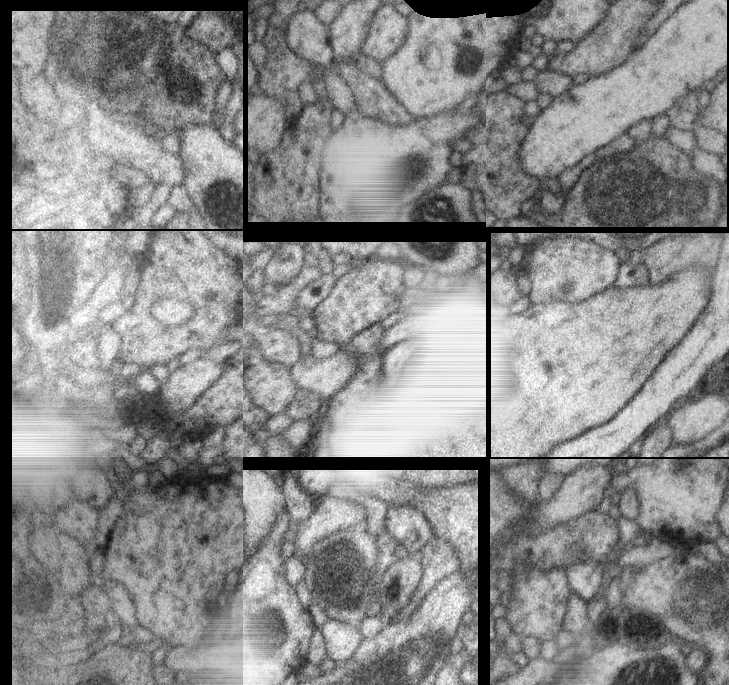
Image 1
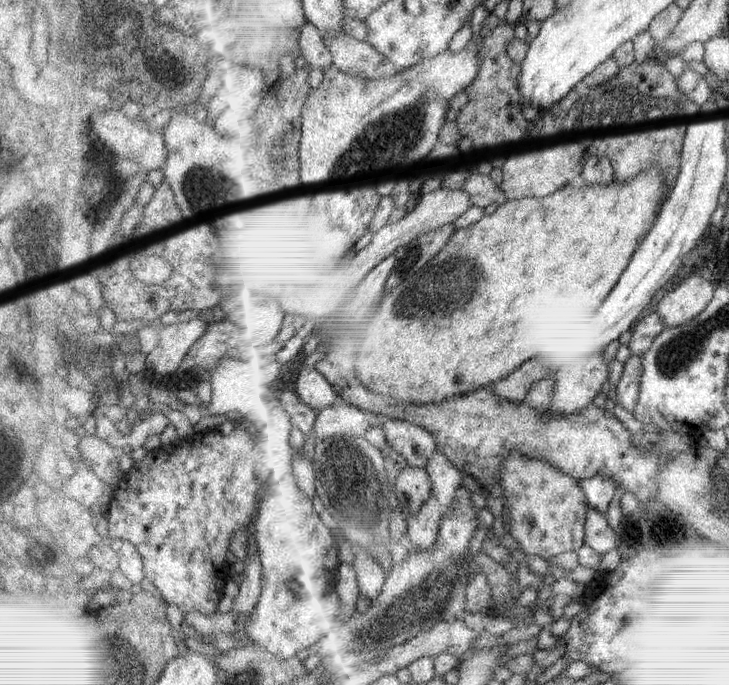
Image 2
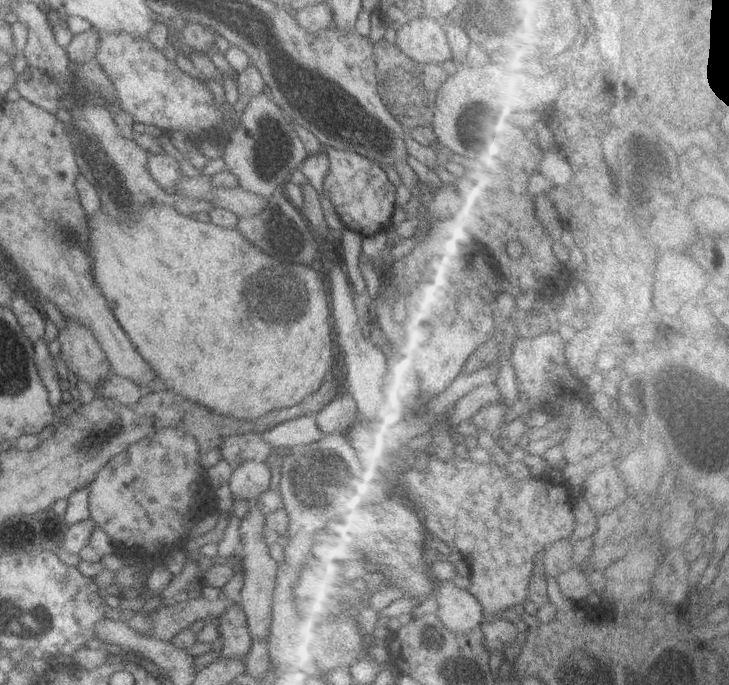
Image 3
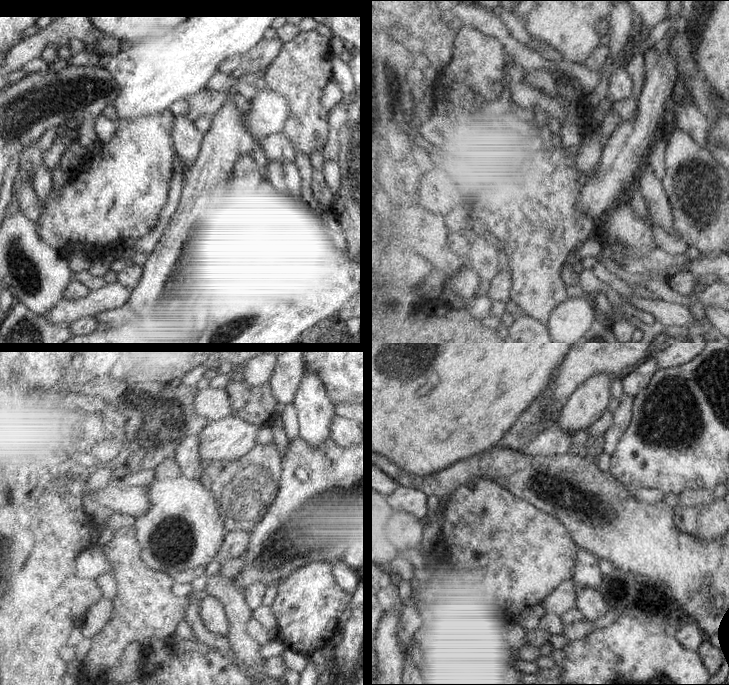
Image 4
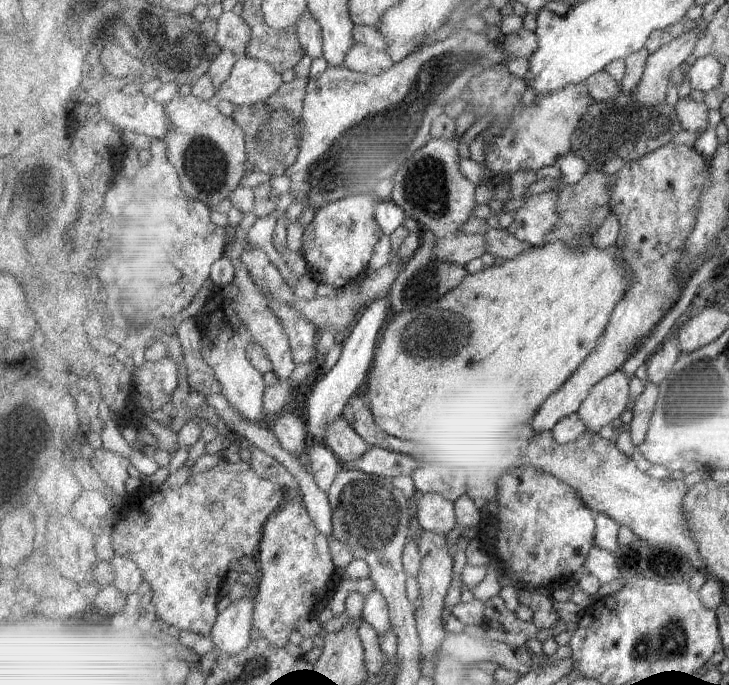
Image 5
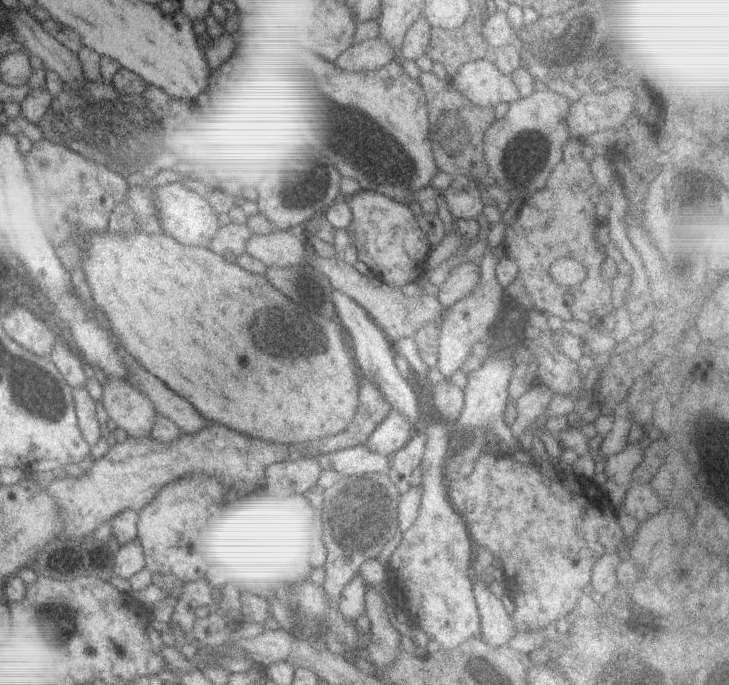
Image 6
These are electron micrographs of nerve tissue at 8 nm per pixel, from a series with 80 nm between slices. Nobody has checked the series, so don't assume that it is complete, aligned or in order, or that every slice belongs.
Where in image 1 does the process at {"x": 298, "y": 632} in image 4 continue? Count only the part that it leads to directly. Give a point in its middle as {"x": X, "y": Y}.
{"x": 369, "y": 295}

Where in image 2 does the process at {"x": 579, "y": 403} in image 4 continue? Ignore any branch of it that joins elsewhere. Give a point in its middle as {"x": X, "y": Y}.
{"x": 579, "y": 382}

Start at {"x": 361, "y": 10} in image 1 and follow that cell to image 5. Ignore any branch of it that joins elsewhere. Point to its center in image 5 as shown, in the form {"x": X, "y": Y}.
{"x": 328, "y": 2}

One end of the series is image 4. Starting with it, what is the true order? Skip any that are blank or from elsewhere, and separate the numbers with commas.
4, 3, 5, 6, 2, 1

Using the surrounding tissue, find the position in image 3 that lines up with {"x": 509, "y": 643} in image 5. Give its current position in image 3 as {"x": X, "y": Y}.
{"x": 173, "y": 604}

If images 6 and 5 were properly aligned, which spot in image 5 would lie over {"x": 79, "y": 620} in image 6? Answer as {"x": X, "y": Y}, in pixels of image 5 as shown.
{"x": 649, "y": 620}

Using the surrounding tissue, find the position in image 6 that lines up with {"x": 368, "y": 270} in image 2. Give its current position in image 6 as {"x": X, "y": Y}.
{"x": 354, "y": 295}

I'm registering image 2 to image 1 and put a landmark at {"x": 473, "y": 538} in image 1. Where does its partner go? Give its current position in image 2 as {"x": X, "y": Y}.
{"x": 473, "y": 444}

